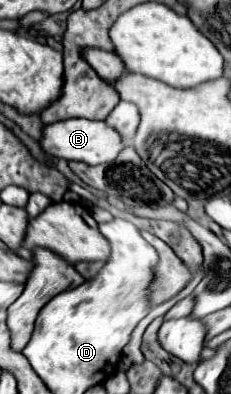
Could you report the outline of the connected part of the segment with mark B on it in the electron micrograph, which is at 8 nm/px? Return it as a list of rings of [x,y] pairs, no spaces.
[[[66,119],[52,125],[44,125],[40,147],[46,155],[66,159],[66,161],[82,161],[88,165],[108,163],[112,161],[118,151],[122,151],[128,143],[118,137],[114,129],[110,129],[104,121],[90,121],[90,119]]]

